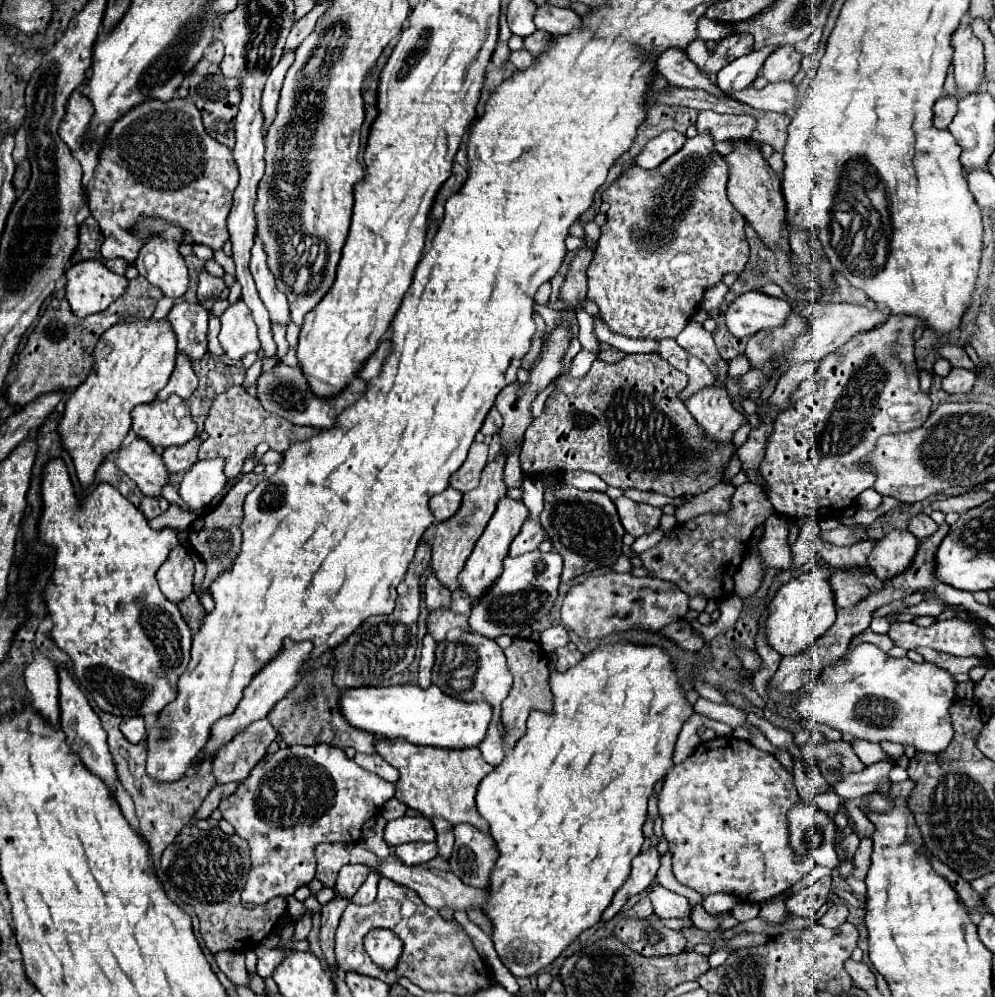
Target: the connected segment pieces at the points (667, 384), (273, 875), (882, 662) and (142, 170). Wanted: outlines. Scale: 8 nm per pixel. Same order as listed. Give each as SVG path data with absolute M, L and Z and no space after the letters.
M573 314L563 316L571 322L573 342L565 354L563 366L565 370L555 380L555 390L545 402L545 410L525 432L525 442L519 454L521 470L529 478L539 478L539 474L561 474L567 470L585 470L599 474L609 486L617 488L639 488L643 492L659 492L671 498L677 496L697 496L707 492L723 478L723 468L729 462L735 446L723 446L707 438L685 404L677 398L677 394L687 386L687 376L675 370L665 358L653 354L627 354L617 364L607 364L603 360L595 360L591 370L583 378L571 378L569 364L571 358L581 350L577 340L577 324L573 322Z
M329 744L285 746L275 754L263 756L237 790L219 804L223 818L251 846L251 872L241 894L243 902L263 906L275 896L285 898L297 888L309 884L315 876L315 846L321 842L359 842L361 826L379 814L383 804L393 796L395 784L381 780L381 776L373 772L365 772L355 764L355 760L349 760L341 748Z
M861 642L849 648L839 660L825 666L819 678L813 682L813 690L803 694L795 706L801 718L827 724L843 734L845 740L863 738L869 742L897 742L901 746L913 746L917 752L941 754L953 740L953 724L949 708L955 702L955 678L945 668L931 662L913 662L905 658L893 658L875 644Z
M175 96L169 102L147 100L131 108L111 126L105 146L99 154L95 174L87 184L91 216L99 222L105 234L101 254L105 258L125 258L127 262L133 262L139 248L143 246L143 240L135 238L131 232L139 216L161 216L185 228L187 234L183 244L205 244L213 250L219 250L229 240L225 218L233 204L233 190L237 180L239 176L231 150L223 144L217 144L217 140L205 132L201 124L201 112L191 98Z

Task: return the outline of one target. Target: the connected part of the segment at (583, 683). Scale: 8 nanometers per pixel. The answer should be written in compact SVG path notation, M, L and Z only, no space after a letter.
M627 640L615 642L615 644L601 644L593 652L585 654L583 660L577 666L569 668L567 672L557 672L557 668L551 668L549 664L549 684L553 692L553 712L533 710L529 714L525 736L503 758L503 762L481 780L479 792L477 792L477 810L489 822L491 836L495 838L497 848L499 848L499 860L491 872L491 898L485 908L485 914L491 918L495 926L493 930L495 950L513 976L531 976L543 970L583 930L599 922L603 910L611 904L611 898L617 892L617 888L621 888L621 884L625 884L625 880L629 878L631 860L641 852L641 846L643 846L641 826L647 820L649 796L653 794L653 786L659 780L663 780L667 772L673 768L673 752L675 752L677 736L683 724L695 712L693 704L687 700L687 694L681 688L681 682L677 678L677 668L669 652L659 646L649 646L649 644L633 644Z

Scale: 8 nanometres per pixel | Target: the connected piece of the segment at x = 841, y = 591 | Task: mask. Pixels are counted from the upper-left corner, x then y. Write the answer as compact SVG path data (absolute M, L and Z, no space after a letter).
M843 570L837 572L831 580L833 592L835 592L835 604L837 608L853 608L853 604L859 604L875 590L881 590L883 584L873 576L873 572L863 574L859 570Z

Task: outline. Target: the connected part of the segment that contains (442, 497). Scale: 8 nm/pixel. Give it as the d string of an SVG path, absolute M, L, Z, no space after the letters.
M447 488L441 494L433 496L431 498L431 512L433 512L435 520L437 522L449 520L459 510L461 500L463 500L463 494L459 490L455 490L455 488Z

